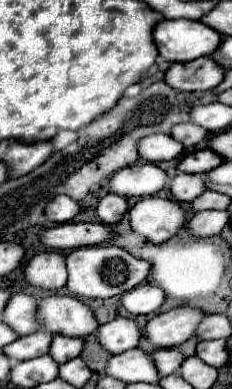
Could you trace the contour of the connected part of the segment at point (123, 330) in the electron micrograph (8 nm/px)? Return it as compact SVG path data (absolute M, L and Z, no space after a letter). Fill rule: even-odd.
M115 318L97 328L97 338L111 354L121 354L125 350L137 348L143 332L135 318Z

